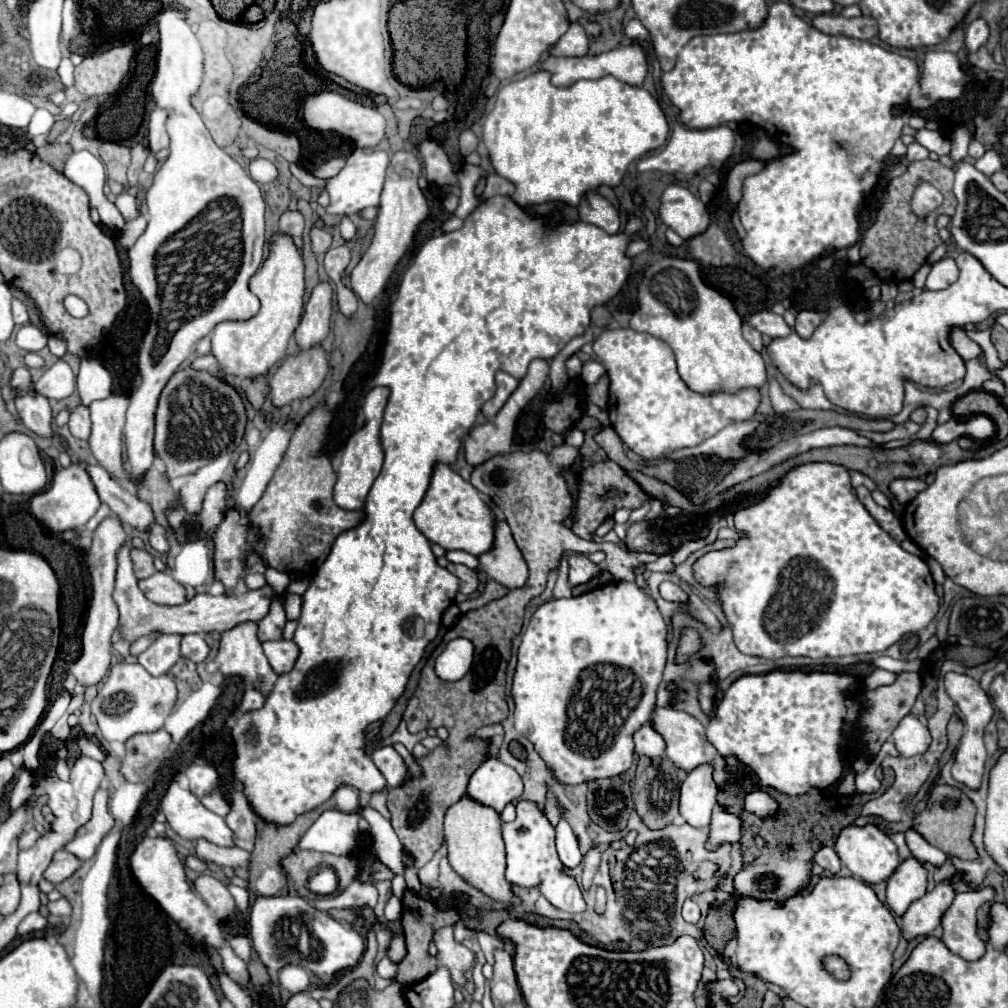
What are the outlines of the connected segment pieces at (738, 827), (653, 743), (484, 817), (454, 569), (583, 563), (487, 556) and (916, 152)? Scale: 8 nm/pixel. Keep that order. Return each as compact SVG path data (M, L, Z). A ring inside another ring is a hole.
M716 804L712 812L712 822L710 822L710 840L708 848L718 848L718 844L724 842L738 842L742 838L742 820L736 818L736 814L726 812L726 806Z
M644 724L638 732L634 732L634 744L636 744L636 754L652 758L652 764L660 764L664 756L664 740L660 734L652 730L650 724Z
M464 794L456 804L446 810L444 830L446 830L446 846L448 846L448 860L452 868L474 888L480 888L490 898L500 904L518 902L512 896L512 886L504 880L504 842L500 836L500 814L480 804L478 800Z
M450 564L448 570L450 570L454 576L458 576L460 582L464 582L464 584L460 586L460 592L462 592L462 594L472 594L472 592L476 592L476 588L478 588L478 576L476 576L474 570L470 570L470 568L466 568L466 566L456 566L456 564Z
M572 554L568 556L568 564L570 564L570 576L568 576L568 582L572 586L578 586L578 584L584 584L592 578L596 578L602 568L598 564L594 564L588 556L584 554Z
M496 518L494 522L494 544L488 552L478 556L482 570L498 580L506 588L520 588L526 584L528 568L526 562L512 538L510 526L504 518Z
M912 142L912 144L908 146L906 158L908 158L910 162L912 162L912 160L924 160L924 158L928 158L928 150L926 150L924 146L920 146L918 142Z

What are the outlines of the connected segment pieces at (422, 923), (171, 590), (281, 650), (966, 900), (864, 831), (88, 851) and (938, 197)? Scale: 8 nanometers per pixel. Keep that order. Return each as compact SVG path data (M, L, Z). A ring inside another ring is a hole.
M414 890L404 892L404 898L402 898L402 928L404 928L408 952L406 952L404 960L398 964L398 974L396 974L396 980L402 986L412 986L412 984L422 982L426 976L430 976L438 968L436 958L428 956L428 946L432 942L432 936L434 936L436 928L456 924L458 920L460 920L460 908L458 906L440 908L434 900L426 900L422 896L418 896Z
M156 572L150 578L144 578L138 582L140 590L148 600L154 604L168 604L168 606L180 606L186 602L186 590L180 582L176 582L168 572Z
M278 640L278 642L264 642L262 644L264 654L268 656L270 666L274 668L276 674L290 672L296 664L296 658L300 654L300 648L296 646L294 640Z
M976 888L974 896L956 896L942 916L944 944L964 960L978 960L984 956L984 940L976 932L976 912L984 902L994 898L994 888Z
M866 824L866 826L846 826L834 844L836 854L840 856L842 864L850 868L850 872L856 878L862 878L866 884L878 884L882 880L888 880L892 876L892 872L896 870L896 866L900 864L898 858L898 850L894 846L894 842L882 832L878 830L874 824Z
M100 788L94 796L94 810L92 818L76 832L74 840L66 844L66 850L78 856L80 860L88 860L94 856L100 840L112 830L114 818L108 814L108 792Z
M920 184L912 196L912 210L918 214L918 216L926 216L928 212L936 210L938 206L942 204L942 194L930 186L930 184Z

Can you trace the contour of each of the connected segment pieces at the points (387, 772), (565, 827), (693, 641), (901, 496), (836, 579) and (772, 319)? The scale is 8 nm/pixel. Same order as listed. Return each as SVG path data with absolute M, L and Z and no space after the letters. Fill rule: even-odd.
M380 746L372 752L372 762L386 778L388 786L400 786L408 778L408 768L404 766L402 756L392 746Z
M564 818L556 826L556 848L558 848L560 860L566 868L574 868L580 864L582 854L578 848L578 840L576 840L570 824Z
M684 630L684 636L680 638L680 644L678 644L678 662L682 662L688 654L692 654L696 648L700 646L700 640L698 640L698 632L696 630Z
M896 478L896 480L890 482L890 492L900 504L908 504L924 488L926 488L926 482L924 480L914 480L914 478Z
M810 462L788 470L776 486L770 486L760 502L734 512L734 528L742 532L734 546L712 550L692 564L700 586L716 588L726 620L740 652L760 658L808 656L838 658L852 654L876 654L896 644L902 636L926 628L938 614L938 594L928 564L902 550L902 546L878 526L854 494L850 474L832 462ZM786 568L786 596L776 596Z
M762 310L749 316L747 322L750 322L758 332L770 336L770 338L782 338L792 332L792 328L784 322L780 314L774 314L772 310Z

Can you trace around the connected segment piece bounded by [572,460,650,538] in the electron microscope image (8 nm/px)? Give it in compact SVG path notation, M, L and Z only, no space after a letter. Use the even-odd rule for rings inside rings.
M604 460L598 462L594 466L588 466L580 472L580 484L578 484L578 502L574 508L574 522L572 522L572 532L580 538L588 538L594 534L594 530L606 520L610 518L618 508L640 508L646 500L650 500L650 496L640 488L638 482L634 482L626 470L622 470L616 462L612 460ZM608 488L618 488L620 492L624 492L622 498L608 498L604 500L602 494Z

